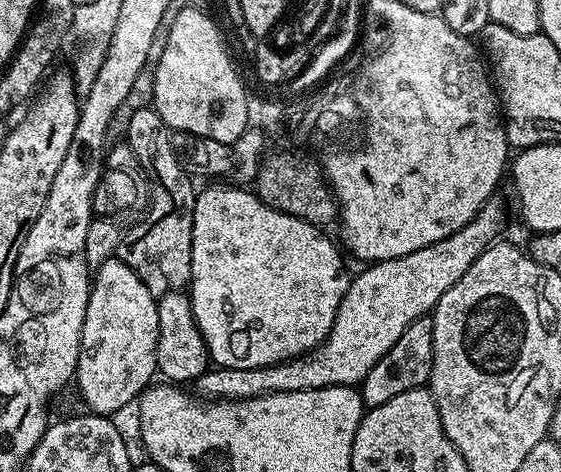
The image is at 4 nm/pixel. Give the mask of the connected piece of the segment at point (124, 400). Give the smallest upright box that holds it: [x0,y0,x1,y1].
[74,256,158,416]

